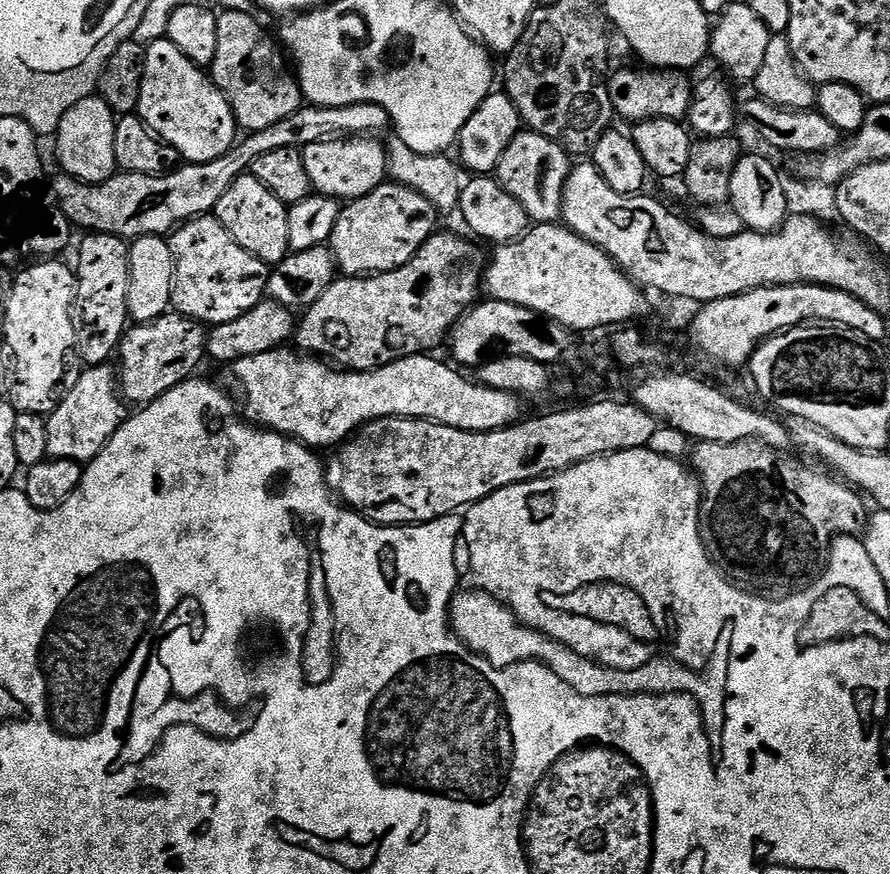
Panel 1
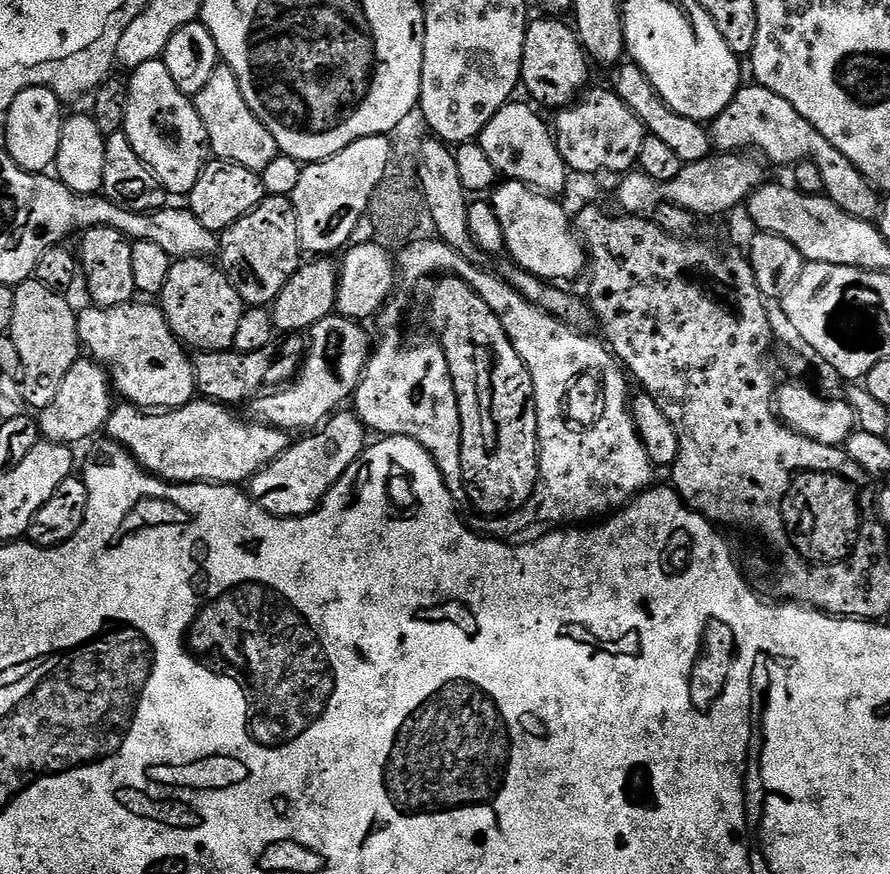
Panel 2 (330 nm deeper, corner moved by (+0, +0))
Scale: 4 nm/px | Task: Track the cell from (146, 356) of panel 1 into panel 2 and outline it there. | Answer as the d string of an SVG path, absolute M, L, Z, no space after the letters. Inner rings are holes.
M81 358L74 366L70 366L66 378L62 378L62 386L58 386L54 402L39 409L40 436L51 444L77 446L83 440L90 439L95 432L105 431L113 407L114 389L107 371L95 360Z

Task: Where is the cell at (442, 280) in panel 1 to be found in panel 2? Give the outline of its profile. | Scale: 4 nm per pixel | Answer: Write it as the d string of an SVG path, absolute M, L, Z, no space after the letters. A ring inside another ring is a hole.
M296 334L277 339L257 352L197 351L191 357L197 393L205 400L214 400L225 406L247 405L256 397L265 395L266 390L276 390L289 383L300 371L305 351L305 341Z

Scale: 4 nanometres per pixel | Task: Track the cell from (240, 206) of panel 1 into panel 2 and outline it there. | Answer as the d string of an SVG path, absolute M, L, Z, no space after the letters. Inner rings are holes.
M265 195L257 208L250 210L234 226L219 233L218 264L241 300L248 306L268 306L278 298L282 286L300 269L302 249L298 238L298 214L286 196Z

